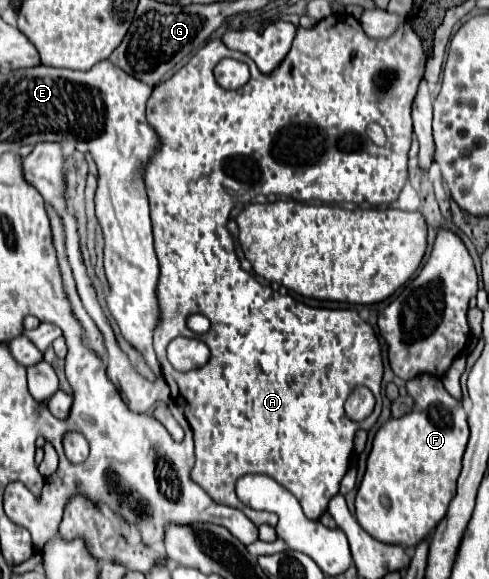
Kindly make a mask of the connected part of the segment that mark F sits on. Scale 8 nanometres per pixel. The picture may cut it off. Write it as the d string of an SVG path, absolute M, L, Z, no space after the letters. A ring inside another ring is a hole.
M419 374L407 382L407 390L415 398L413 412L391 418L377 430L355 508L359 524L375 540L415 548L447 514L461 472L469 426L461 402L449 396L437 376Z

